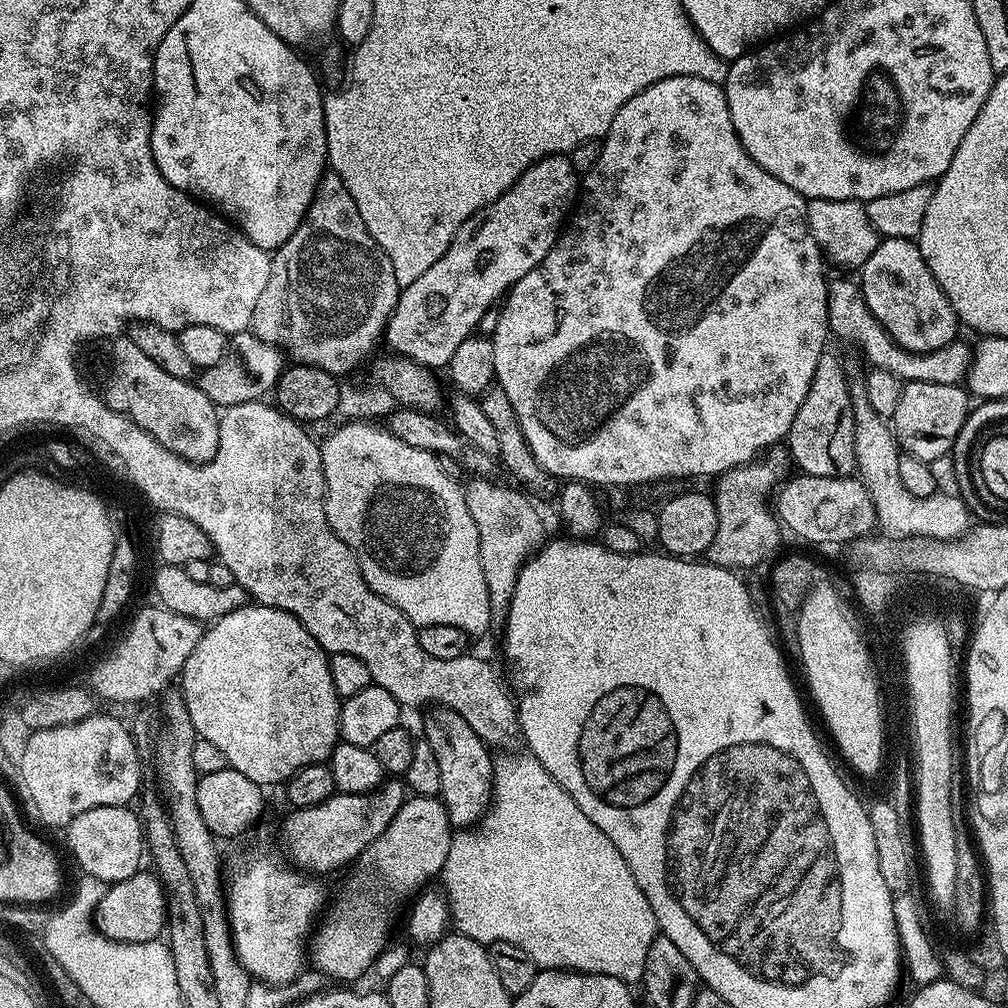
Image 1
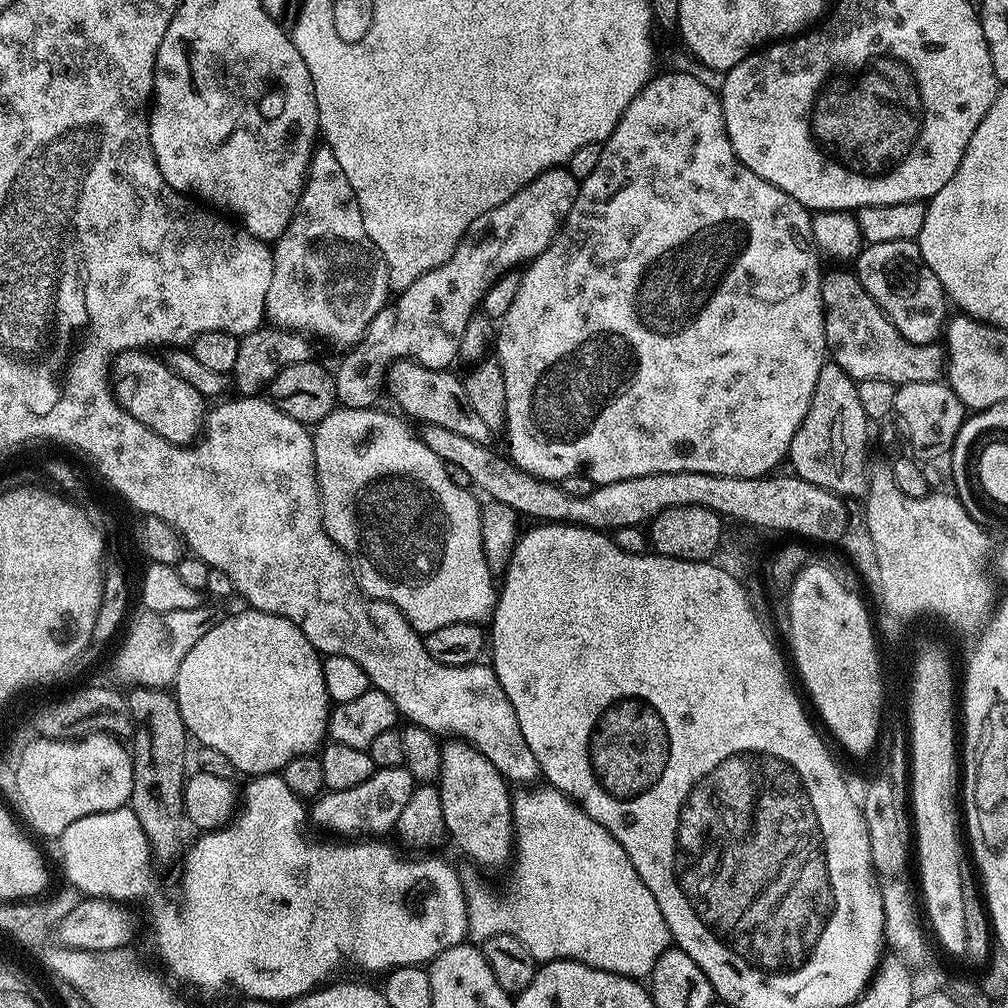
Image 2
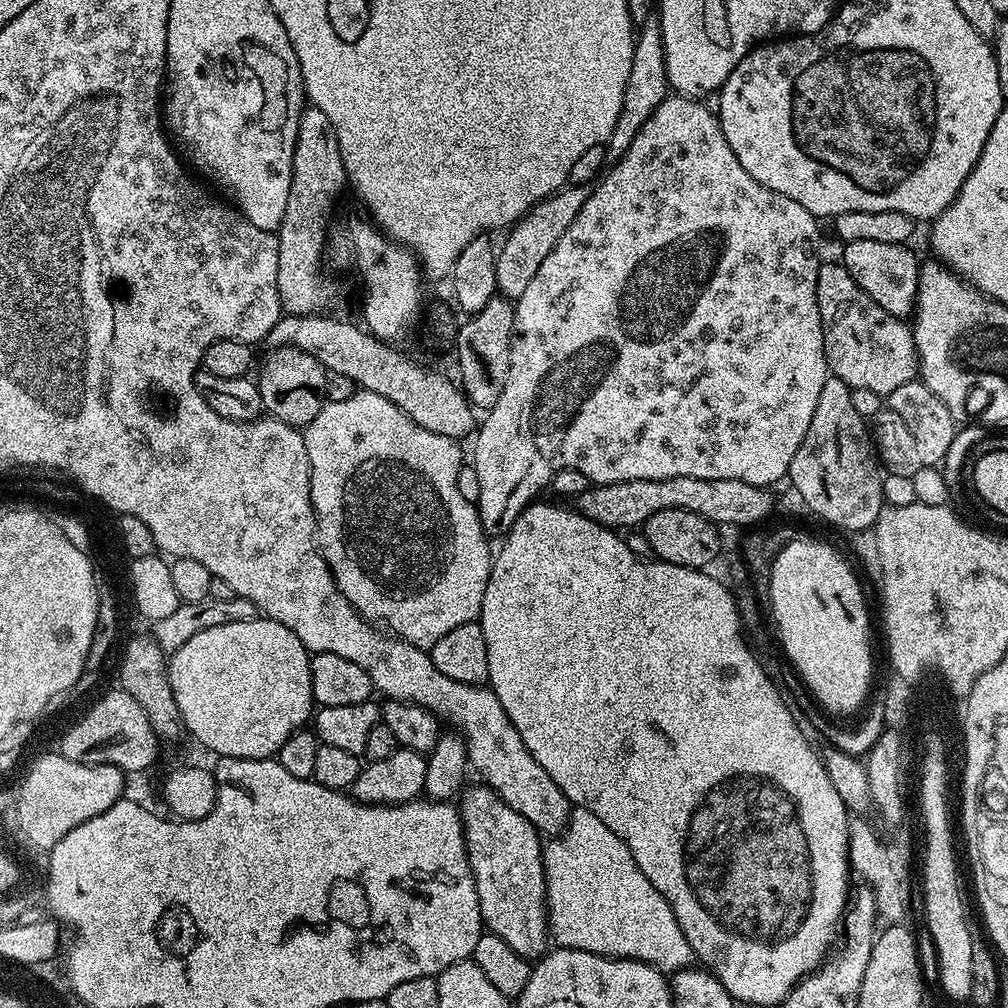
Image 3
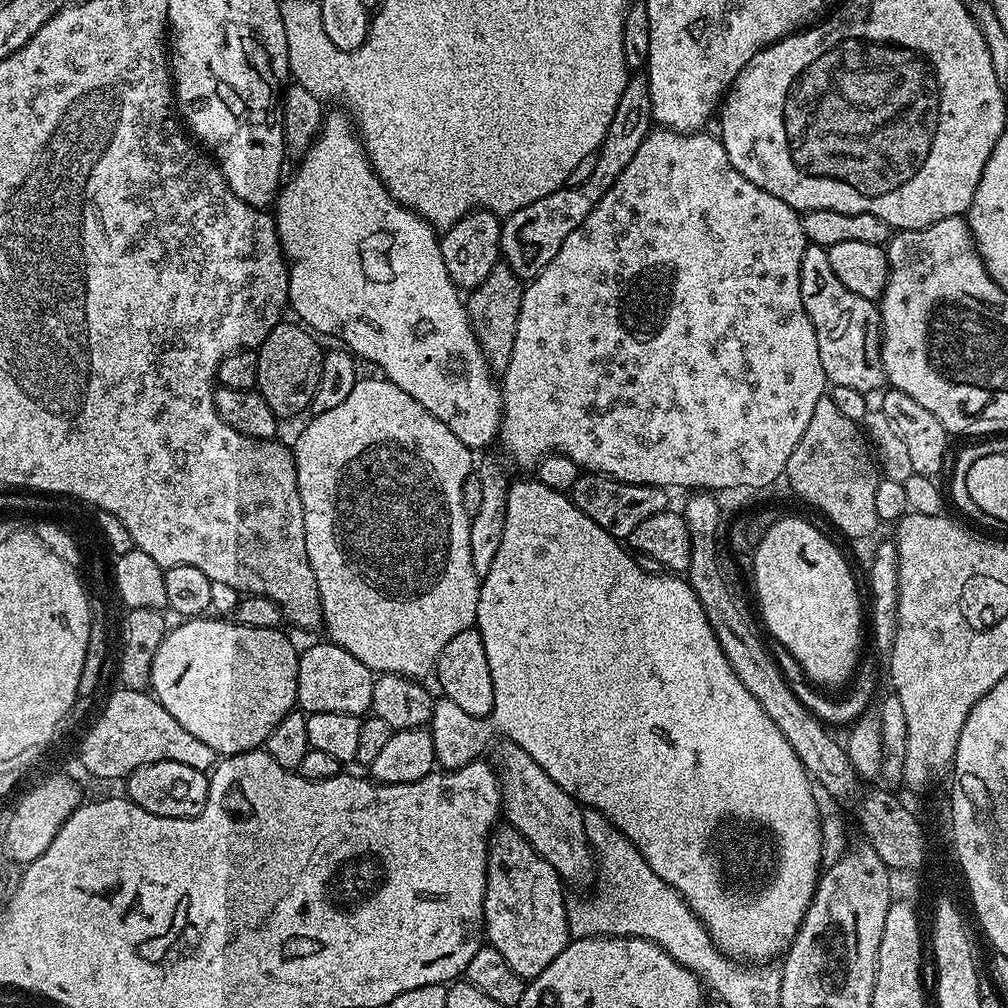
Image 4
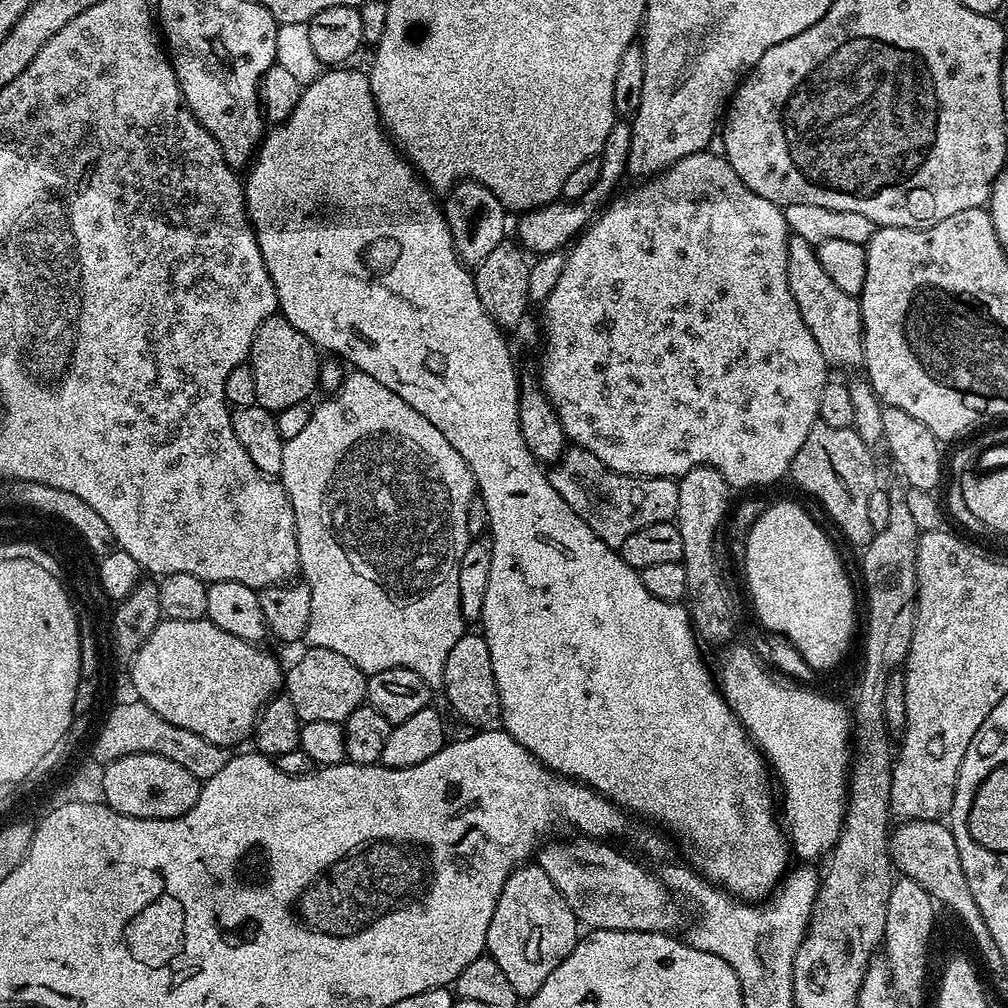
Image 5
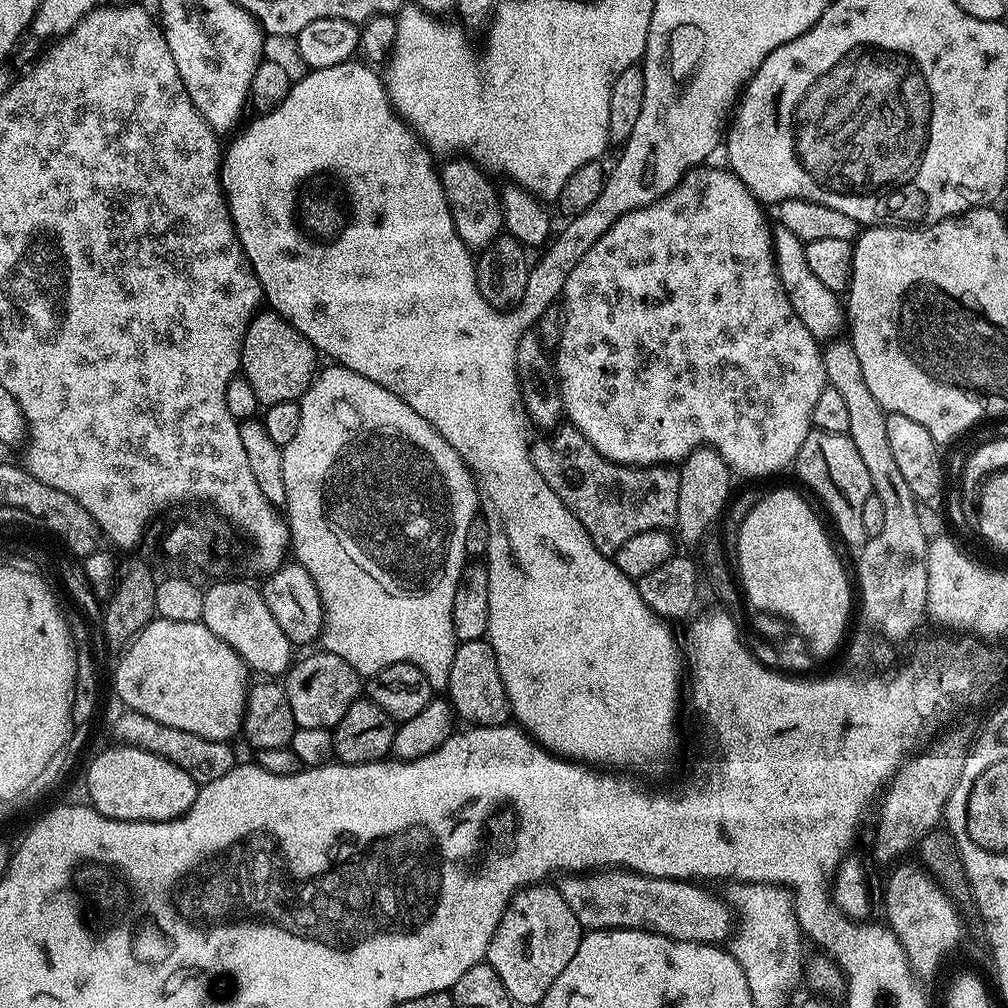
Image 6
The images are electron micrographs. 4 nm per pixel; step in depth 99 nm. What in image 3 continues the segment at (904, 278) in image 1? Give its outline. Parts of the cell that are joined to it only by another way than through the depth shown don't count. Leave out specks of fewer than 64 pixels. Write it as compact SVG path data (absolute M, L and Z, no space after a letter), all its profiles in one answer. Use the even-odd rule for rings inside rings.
M850 242L844 244L842 263L850 278L858 282L858 286L882 310L892 316L908 318L913 315L917 282L920 276L921 261L911 252L908 244L891 244L890 242Z

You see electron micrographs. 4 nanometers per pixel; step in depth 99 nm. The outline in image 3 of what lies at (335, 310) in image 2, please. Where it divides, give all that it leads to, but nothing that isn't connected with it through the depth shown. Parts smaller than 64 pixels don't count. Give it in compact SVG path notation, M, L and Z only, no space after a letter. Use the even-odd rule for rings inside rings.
M305 107L298 122L298 142L294 146L290 199L286 202L286 214L276 238L278 290L280 306L285 313L315 316L331 309L328 307L336 296L336 288L324 277L324 239L328 236L332 207L347 184L348 175L330 118L326 118L322 110Z

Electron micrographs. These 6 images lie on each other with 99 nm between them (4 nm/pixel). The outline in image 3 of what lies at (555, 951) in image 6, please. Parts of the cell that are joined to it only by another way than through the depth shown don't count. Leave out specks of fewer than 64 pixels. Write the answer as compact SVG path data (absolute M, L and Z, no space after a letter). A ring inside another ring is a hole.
M483 782L465 787L458 800L468 865L474 878L484 927L519 956L539 958L549 951L548 899L541 833L518 810L510 810L493 788Z

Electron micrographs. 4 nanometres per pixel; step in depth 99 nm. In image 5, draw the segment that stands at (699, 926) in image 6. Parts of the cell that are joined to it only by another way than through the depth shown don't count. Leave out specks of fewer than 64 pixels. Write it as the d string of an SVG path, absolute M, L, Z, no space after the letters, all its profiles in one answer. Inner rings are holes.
M573 835L573 840L560 840L557 844L548 844L539 849L538 863L554 886L558 886L558 894L566 898L566 906L574 910L577 921L585 929L622 930L623 932L666 932L675 933L680 924L680 904L674 893L660 881L659 875L647 872L640 864L635 864L628 856L615 852L611 843L601 839Z

